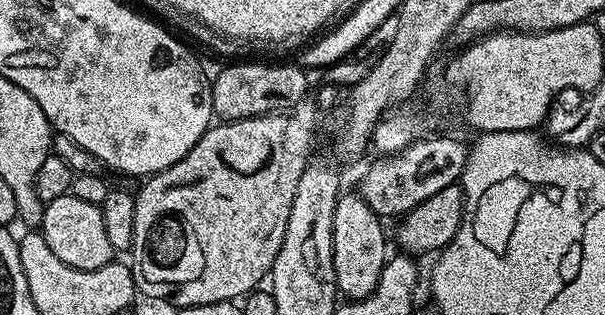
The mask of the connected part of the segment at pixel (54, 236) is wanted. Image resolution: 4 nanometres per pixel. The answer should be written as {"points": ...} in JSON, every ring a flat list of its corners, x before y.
{"points":[[70,193,56,196,56,200,43,205,40,232,48,248,52,248,52,252,56,252,56,256,60,256,64,264,77,270,104,268,104,264,115,261,116,251,112,244,108,244,108,231,104,228,102,207,87,204]]}

